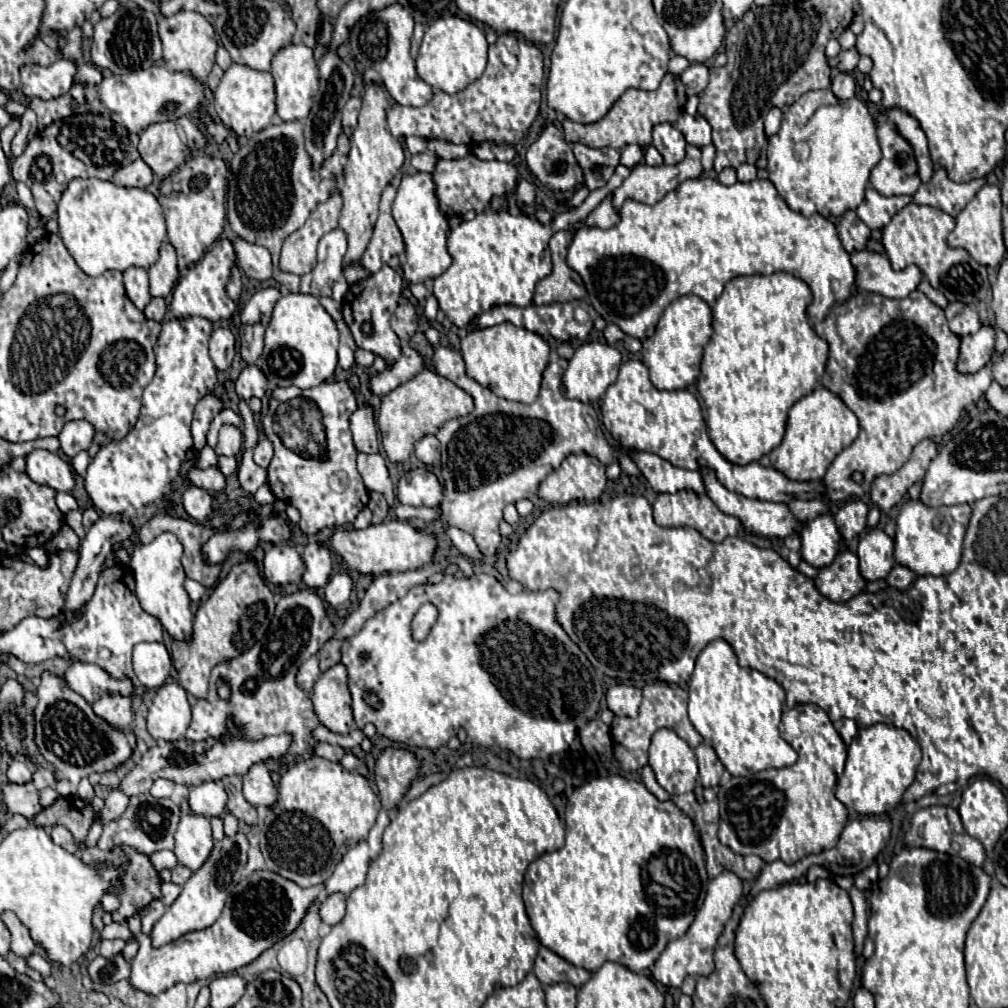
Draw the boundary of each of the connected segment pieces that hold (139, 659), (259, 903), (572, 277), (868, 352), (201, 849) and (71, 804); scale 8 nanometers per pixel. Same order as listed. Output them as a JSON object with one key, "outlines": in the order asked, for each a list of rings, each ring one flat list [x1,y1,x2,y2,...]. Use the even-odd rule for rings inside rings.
{"outlines":[[[137,643,133,649,133,669,139,683,157,689,169,679,173,665,163,643]],[[259,869,241,881,227,897,221,917,203,931,187,933,167,947,151,947,151,939,139,927,139,915,131,917,129,929,139,941,139,951,131,961,131,985,149,993,159,995,177,983,193,983,209,979,213,973,231,973,239,967,253,963,263,951,271,949,277,941,291,935,303,921,307,909,317,901,321,904,327,898,324,884,303,889,297,883,283,879,281,875]],[[559,231,551,237,549,249,553,259,553,273,537,283,535,289,535,305,549,305,549,303,565,303,573,299,585,297,585,287,579,275,569,269,565,263,567,255,567,243,571,241,571,235,567,231]],[[855,291,847,301,835,303,835,305,831,307,831,313,829,313,823,321,813,323,813,329,815,329,815,333,829,345,829,359,827,359,825,373,823,373,823,377,821,377,821,385,827,387,831,393,835,393,835,395,855,413,855,417,859,419,859,429,861,429,861,431,859,431,859,437,851,443,851,447,843,449,843,451,835,457,835,461,829,465,825,477,821,479,821,485,823,485,823,489,825,489,825,497,827,497,829,501,833,501,833,503,843,503,845,499,855,499,855,497,857,497,857,499,863,499,863,497,871,491,871,483,873,483,879,475,893,475,893,473,911,457,911,451,913,451,913,447,915,447,919,441,923,441,923,439,939,439,939,437,943,437,947,431,951,431,951,429,955,427,955,423,957,423,957,419,959,419,959,415,961,415,961,411,963,411,967,405,979,401,979,397,987,391,989,383,993,381,991,369,989,369,987,365,983,367,983,371,973,373,973,375,961,375,961,373,955,371,955,363,957,363,957,357,959,357,959,335,955,335,955,333,949,329,949,323,947,323,947,319,945,319,943,309,939,309,937,305,933,305,921,291,913,291,913,293,907,295,905,299,887,299,887,297,883,297,883,295,871,295,871,293,867,293,867,291],[855,473,861,473,861,475,863,475,863,481,861,481,861,483,853,479]],[[187,799,181,801,181,821,175,833,175,849,179,863,189,867,191,871,197,871,209,857,213,849,213,837,211,837,211,825,209,819,191,815,187,811]],[[69,795,59,797,51,807,43,809,41,821,47,825,63,825,73,833,75,841,81,841,87,837,87,831,95,821,95,811,91,803]]]}

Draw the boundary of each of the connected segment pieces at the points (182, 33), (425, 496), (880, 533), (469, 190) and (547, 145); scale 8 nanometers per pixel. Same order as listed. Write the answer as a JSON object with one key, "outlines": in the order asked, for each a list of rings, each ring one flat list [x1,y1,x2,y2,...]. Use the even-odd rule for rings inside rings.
{"outlines":[[[179,11,171,17,159,17,159,37,163,41,163,61,169,71,189,71,197,79,205,79,211,73,217,41,211,23,203,15]],[[419,467,403,473,397,483,397,499,413,507,437,507,443,499,443,489,435,473]],[[879,527,869,529,859,541,857,557,859,557,859,571,863,579,867,581,885,579,895,565,893,539,887,537,885,531]],[[467,155,463,159,439,159,433,171,433,181,435,181,435,193,441,205,441,211,449,217,461,217,467,211,477,211,483,213,489,207,489,201,493,195,505,195,511,189,517,187,517,169,511,163,503,161,481,161,475,155]],[[555,125,545,127,539,139,529,147,527,165,531,173,555,195,571,191,577,183,583,183,583,171,573,149]]]}

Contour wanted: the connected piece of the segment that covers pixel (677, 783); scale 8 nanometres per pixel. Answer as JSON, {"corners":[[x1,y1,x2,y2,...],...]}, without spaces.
{"corners":[[659,729,649,747,649,765,659,785,671,795,691,793,697,785,697,759,693,749,671,729]]}

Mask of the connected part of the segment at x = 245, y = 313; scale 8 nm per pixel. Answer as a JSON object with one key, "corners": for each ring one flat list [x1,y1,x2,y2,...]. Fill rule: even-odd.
{"corners":[[275,287,259,289,247,301,247,305,241,309,241,317,239,317,241,323,243,325,255,325,255,323,267,325,269,319,271,319,271,311,273,311,273,307,275,307,279,297,281,297,281,293]]}

